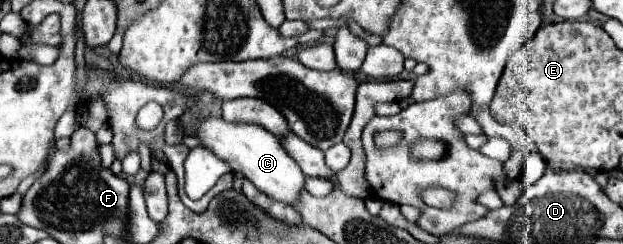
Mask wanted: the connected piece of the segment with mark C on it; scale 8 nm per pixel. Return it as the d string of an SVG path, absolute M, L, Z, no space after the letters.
M213 117L201 123L197 137L203 141L203 147L211 149L213 153L217 153L217 157L227 161L231 171L243 173L267 197L287 203L291 207L299 203L301 191L305 189L305 175L301 173L293 157L283 149L281 139L273 137L273 133L257 125L249 125L249 123L233 125L223 121L221 117Z

